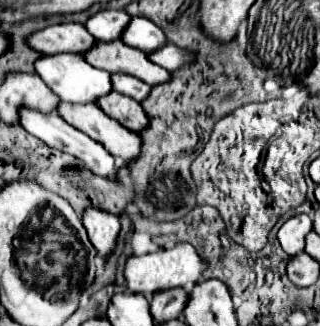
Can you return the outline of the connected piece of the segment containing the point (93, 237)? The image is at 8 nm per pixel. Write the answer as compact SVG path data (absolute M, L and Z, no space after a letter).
M87 207L83 213L83 225L89 233L89 241L97 249L99 257L107 259L115 247L115 239L119 233L119 217L107 213L99 207Z

